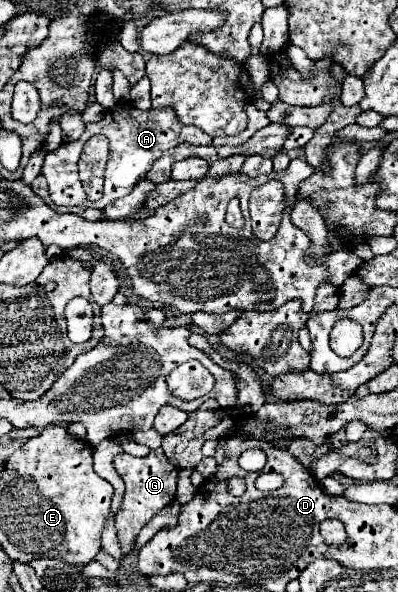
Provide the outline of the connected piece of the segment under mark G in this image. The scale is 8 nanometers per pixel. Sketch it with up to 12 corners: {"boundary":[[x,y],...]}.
{"boundary":[[163,449],[119,453],[125,481],[115,513],[123,555],[155,513],[175,499],[179,471]]}

